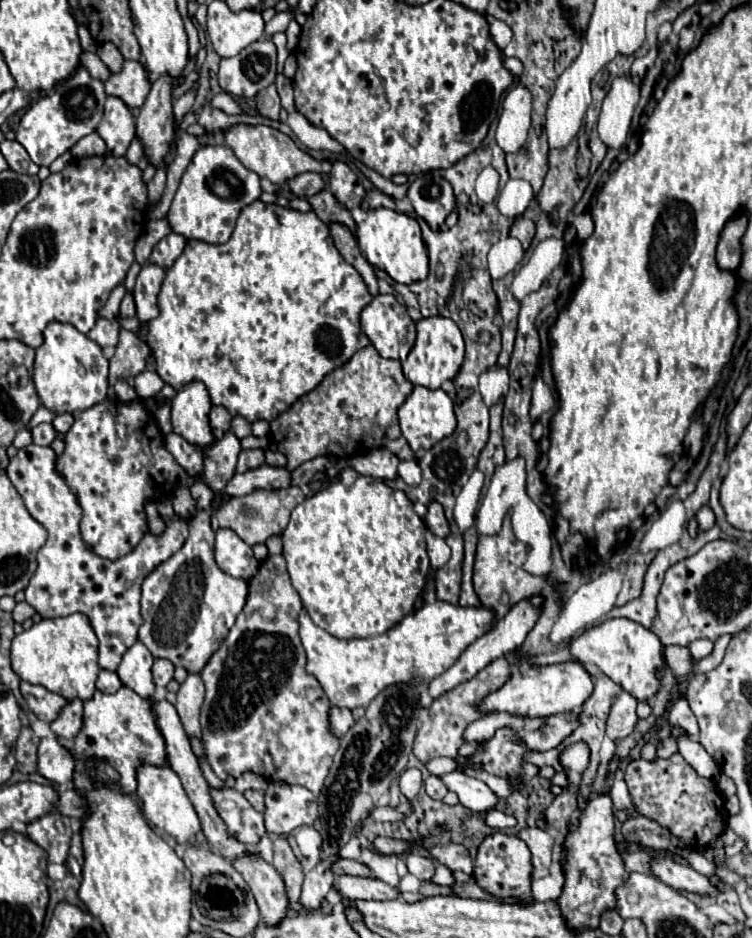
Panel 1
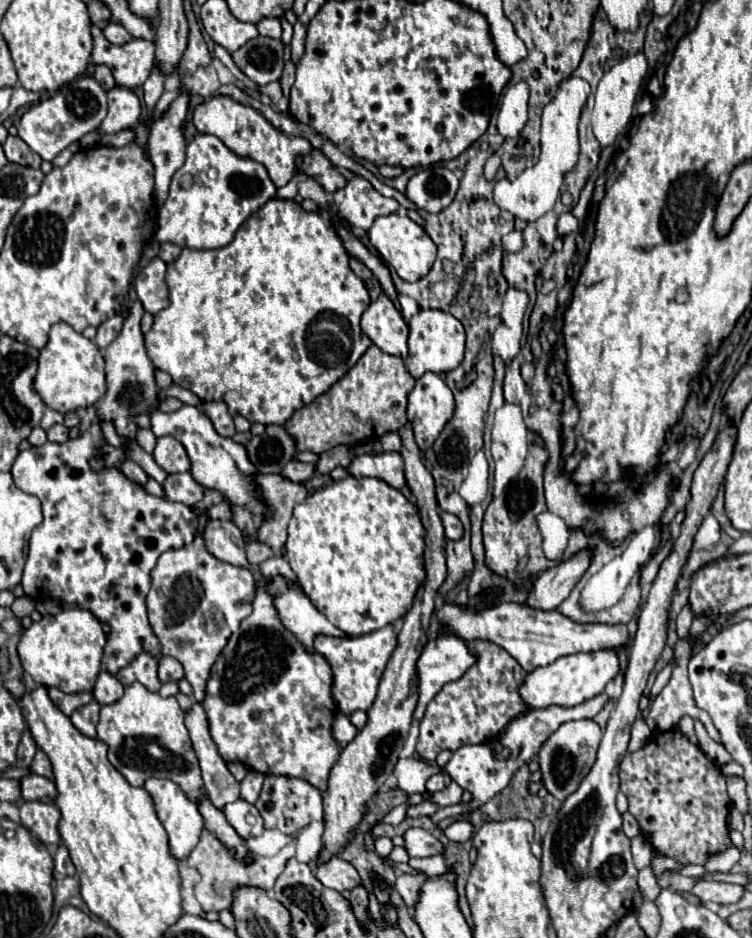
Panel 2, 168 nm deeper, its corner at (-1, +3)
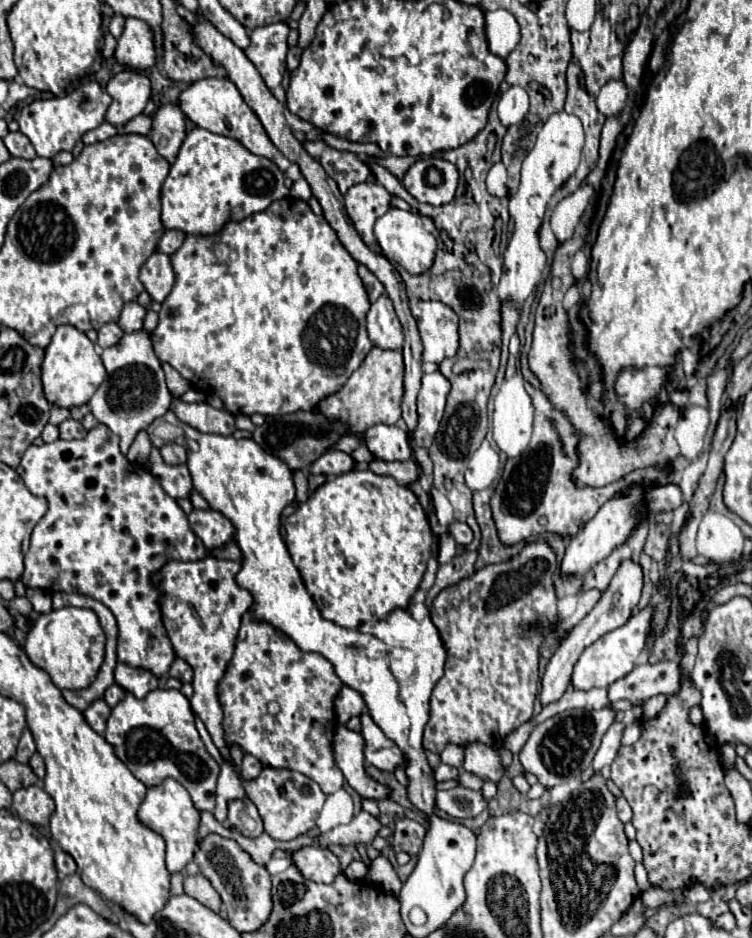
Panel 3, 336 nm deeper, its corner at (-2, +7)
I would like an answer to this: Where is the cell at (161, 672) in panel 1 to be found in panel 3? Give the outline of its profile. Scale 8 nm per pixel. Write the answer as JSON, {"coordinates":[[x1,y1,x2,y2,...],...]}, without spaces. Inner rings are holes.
{"coordinates":[[175,659,171,669,169,669,169,677,175,677,175,679,179,679,183,683,189,683,191,677,193,677,193,669,183,659]]}

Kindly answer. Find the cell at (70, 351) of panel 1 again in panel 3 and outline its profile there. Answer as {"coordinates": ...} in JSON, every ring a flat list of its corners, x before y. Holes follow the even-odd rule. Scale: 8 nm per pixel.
{"coordinates":[[73,325,57,327,51,343,45,349,45,359,41,365,41,381,47,401,51,405,67,409,85,405,103,379,105,379,105,367,101,357,95,353,95,345,89,341,89,337,77,331]]}

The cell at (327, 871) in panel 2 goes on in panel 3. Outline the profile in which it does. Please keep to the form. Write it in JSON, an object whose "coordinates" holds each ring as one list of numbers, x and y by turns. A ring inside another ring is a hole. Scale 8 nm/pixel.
{"coordinates":[[303,847,293,855,293,863,303,873,305,879,333,883,333,879,341,873,341,861,335,853,321,847]]}

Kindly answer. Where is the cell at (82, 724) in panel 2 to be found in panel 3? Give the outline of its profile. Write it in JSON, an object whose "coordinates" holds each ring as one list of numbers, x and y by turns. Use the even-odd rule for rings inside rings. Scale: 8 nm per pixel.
{"coordinates":[[103,699,93,701,93,703,83,711,83,715,85,715,87,723,89,723,89,725,93,727,93,731,97,731,99,735,105,731,105,721,107,721,109,713,111,713,111,707,109,707,109,705,105,705,105,701,103,701]]}

